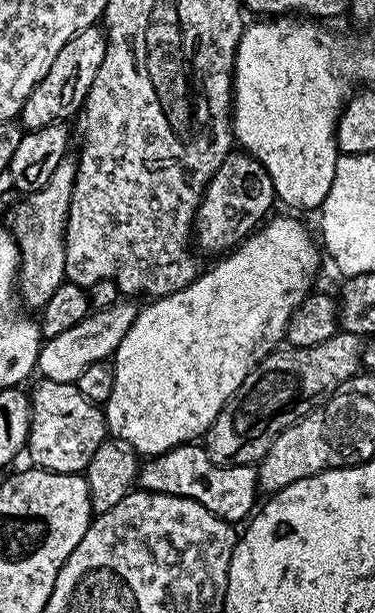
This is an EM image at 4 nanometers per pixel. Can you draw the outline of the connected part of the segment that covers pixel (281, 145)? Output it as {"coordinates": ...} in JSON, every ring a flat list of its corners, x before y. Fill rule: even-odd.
{"coordinates":[[280,16,275,20,256,20,256,22,247,27,244,35,240,38,240,43,236,49,236,68,234,71,234,90,237,95,240,94,264,94,261,98,244,98,235,103,234,113,232,116,232,133,235,141,240,142,247,153,253,154,259,162,264,165,266,172,270,172,270,180,276,189,276,197,282,203,288,206,297,206,300,210,312,210,324,205,326,192,330,192,330,184,334,184,334,168,338,151,336,149,336,122,340,118,341,109,346,101,345,95,348,90,348,74,340,70,340,62,336,57,339,56,340,50,336,47,336,38,332,34,327,34,323,30,323,25,317,24,312,20,303,20,304,22,295,22,297,19,292,16]]}

